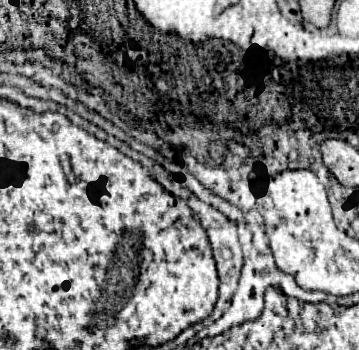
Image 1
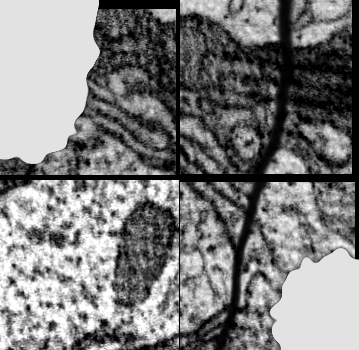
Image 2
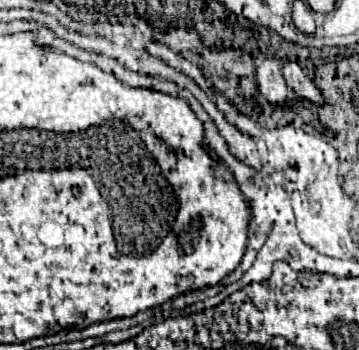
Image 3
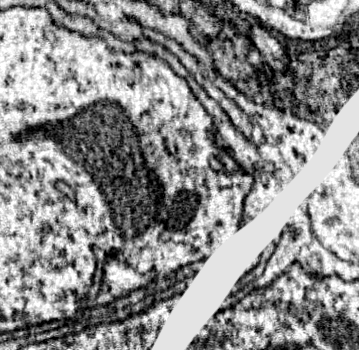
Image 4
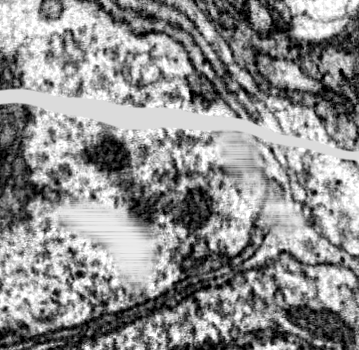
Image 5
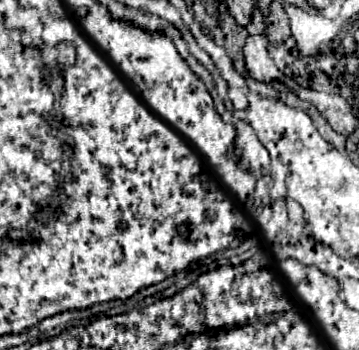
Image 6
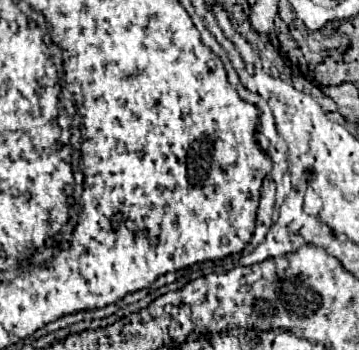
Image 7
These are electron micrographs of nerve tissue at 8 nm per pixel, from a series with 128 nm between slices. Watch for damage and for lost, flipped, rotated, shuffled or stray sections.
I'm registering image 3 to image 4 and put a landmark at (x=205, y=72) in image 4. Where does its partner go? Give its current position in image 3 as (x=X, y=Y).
(x=215, y=81)

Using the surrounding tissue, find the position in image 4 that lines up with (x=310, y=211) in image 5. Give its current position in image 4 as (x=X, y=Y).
(x=318, y=212)

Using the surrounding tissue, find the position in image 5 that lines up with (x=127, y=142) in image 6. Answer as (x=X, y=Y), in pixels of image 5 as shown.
(x=117, y=158)

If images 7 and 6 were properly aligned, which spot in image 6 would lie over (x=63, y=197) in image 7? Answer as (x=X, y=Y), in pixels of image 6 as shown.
(x=71, y=191)

